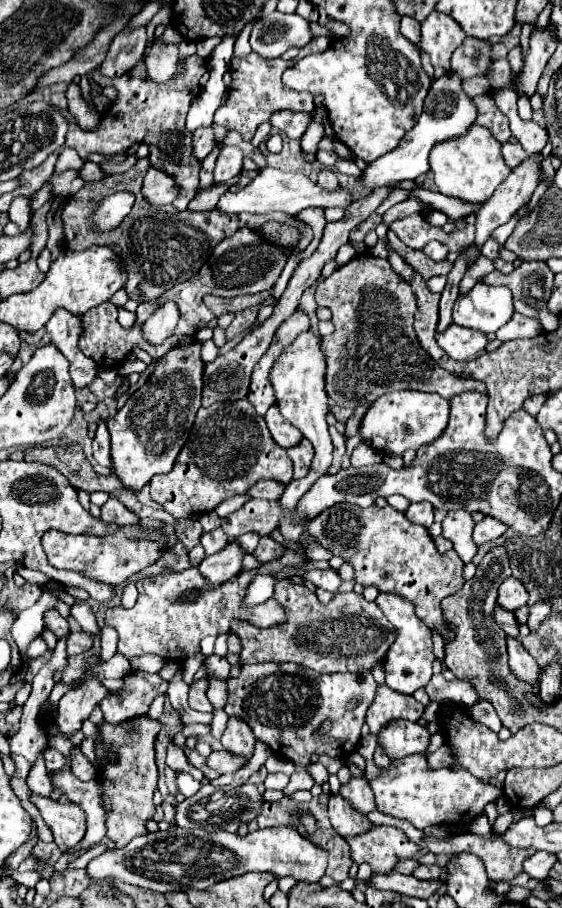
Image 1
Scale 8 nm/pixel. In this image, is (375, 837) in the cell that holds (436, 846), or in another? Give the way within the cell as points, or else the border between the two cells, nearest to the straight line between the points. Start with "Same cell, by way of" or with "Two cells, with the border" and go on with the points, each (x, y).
Two cells, with the border (372, 825), (386, 825), (398, 827), (399, 829), (402, 829), (415, 843), (422, 845), (424, 847), (424, 851)

